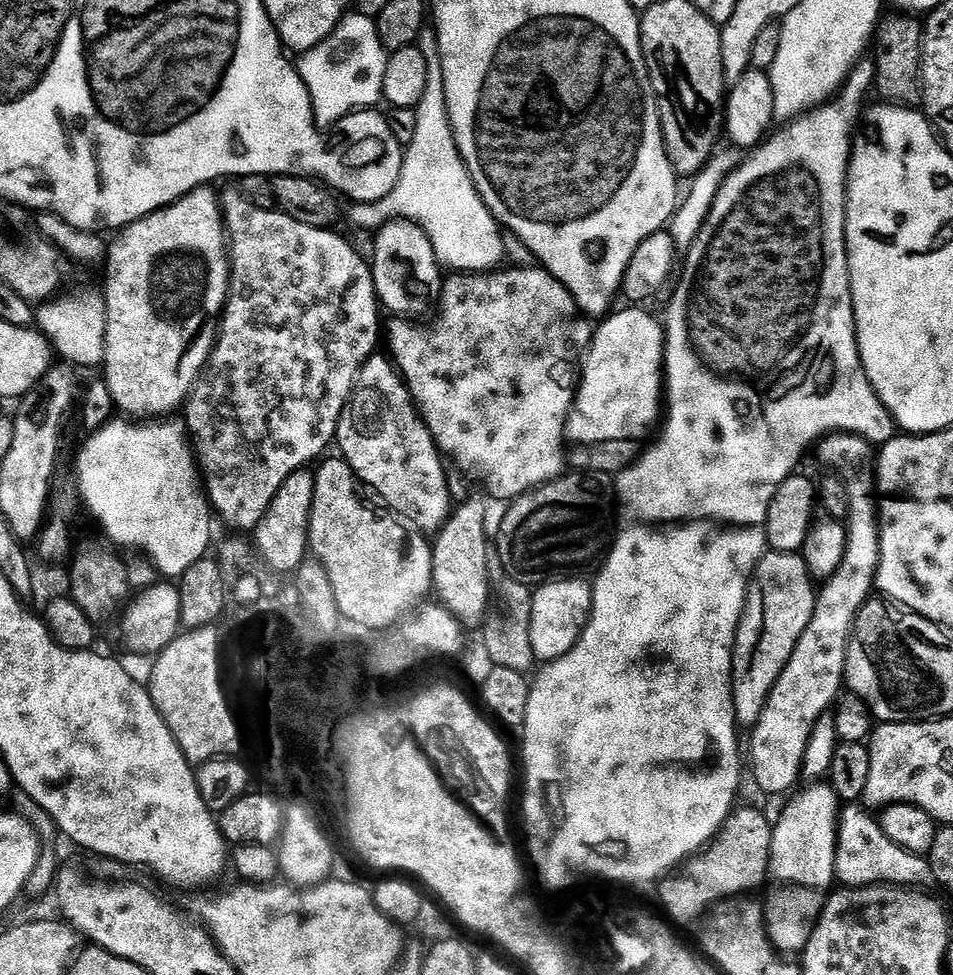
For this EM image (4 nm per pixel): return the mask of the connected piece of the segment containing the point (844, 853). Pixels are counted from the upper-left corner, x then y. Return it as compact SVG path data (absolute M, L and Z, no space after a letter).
M863 807L847 808L839 813L836 833L836 880L842 882L844 888L869 890L875 884L901 884L904 888L912 888L915 884L929 883L925 857L910 854L902 850L902 846L894 846L880 829L879 819L872 817L871 820Z

